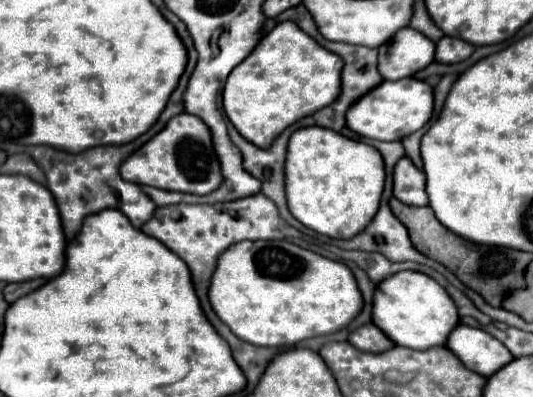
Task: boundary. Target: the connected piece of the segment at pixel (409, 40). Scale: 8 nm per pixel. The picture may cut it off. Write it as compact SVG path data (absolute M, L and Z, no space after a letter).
M406 27L400 29L390 43L380 47L378 71L386 81L412 77L434 61L434 53L436 45L426 35Z

